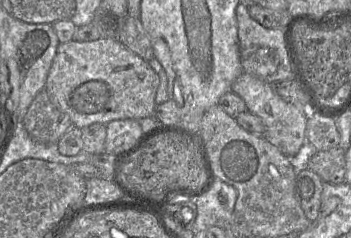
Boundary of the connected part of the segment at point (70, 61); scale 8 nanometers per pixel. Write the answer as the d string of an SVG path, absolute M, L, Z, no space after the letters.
M118 39L60 43L48 73L45 89L51 101L69 115L73 126L107 124L119 119L152 117L160 79L149 62L130 51Z

